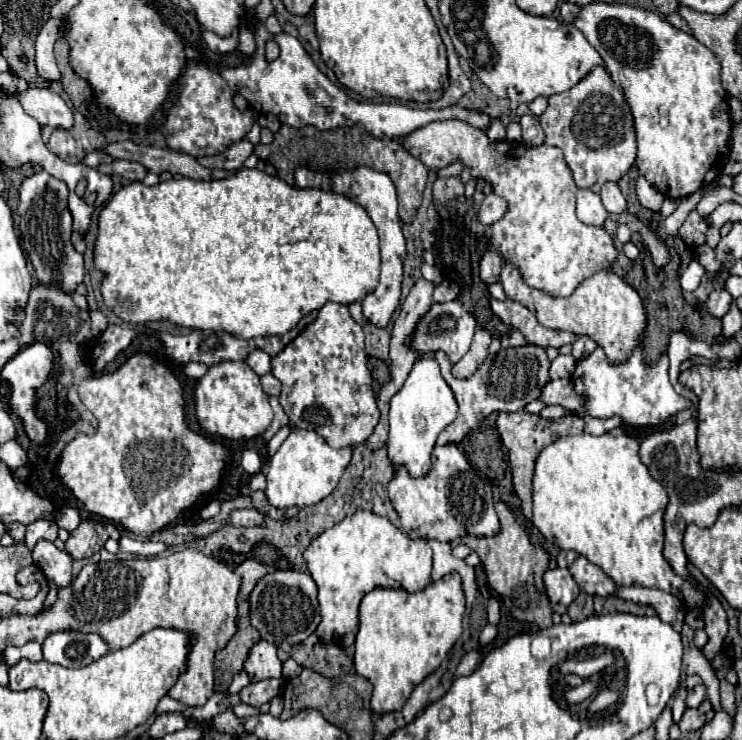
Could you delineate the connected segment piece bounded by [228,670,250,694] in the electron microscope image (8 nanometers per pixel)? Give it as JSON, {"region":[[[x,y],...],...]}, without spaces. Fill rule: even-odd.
{"region":[[[242,670],[242,672],[238,672],[238,674],[234,676],[228,692],[230,692],[230,694],[238,694],[238,692],[240,692],[244,686],[248,686],[248,684],[250,684],[250,678],[248,678],[248,674]]]}

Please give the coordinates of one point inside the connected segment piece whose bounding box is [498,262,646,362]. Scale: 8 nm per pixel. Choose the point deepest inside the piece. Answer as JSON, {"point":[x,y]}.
{"point":[606,307]}

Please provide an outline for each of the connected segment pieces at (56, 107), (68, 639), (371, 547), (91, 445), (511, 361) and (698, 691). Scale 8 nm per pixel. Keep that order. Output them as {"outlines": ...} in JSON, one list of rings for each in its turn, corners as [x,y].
{"outlines":[[[[28,86],[24,92],[14,92],[32,118],[36,118],[40,124],[56,126],[56,128],[70,128],[74,124],[72,110],[66,106],[66,102],[50,92],[48,88],[38,88],[38,86]]],[[[76,630],[52,632],[44,644],[44,660],[60,664],[66,668],[82,668],[104,654],[108,654],[108,644],[100,634],[84,634]]],[[[358,510],[356,514],[346,516],[332,528],[318,534],[306,548],[304,560],[310,576],[318,586],[322,622],[316,632],[320,634],[322,642],[336,644],[342,650],[348,650],[354,644],[354,638],[358,634],[358,606],[366,592],[374,588],[404,588],[410,592],[418,592],[430,584],[430,572],[432,572],[432,550],[428,546],[428,540],[424,538],[412,540],[406,532],[396,528],[386,516],[378,516],[372,510]]],[[[136,354],[116,372],[84,378],[78,386],[78,394],[84,406],[96,416],[98,428],[94,436],[78,434],[64,446],[58,462],[58,476],[88,512],[120,524],[134,536],[152,538],[219,483],[228,452],[210,436],[188,428],[184,422],[182,386],[162,362],[148,354]]],[[[524,344],[518,348],[506,348],[500,350],[496,356],[488,356],[480,368],[474,372],[474,376],[466,378],[466,380],[458,380],[452,376],[452,364],[448,360],[448,356],[438,350],[434,352],[434,358],[440,364],[442,376],[446,380],[446,384],[452,388],[454,398],[458,402],[458,416],[452,424],[448,424],[440,436],[438,436],[438,444],[458,444],[472,428],[478,426],[478,422],[482,418],[486,418],[492,412],[518,412],[524,410],[526,404],[534,402],[540,398],[542,388],[550,382],[550,360],[546,356],[546,350],[542,346],[536,344]]],[[[700,684],[700,686],[692,688],[692,690],[688,690],[686,706],[688,706],[688,708],[698,708],[698,706],[704,702],[704,698],[706,698],[706,686]]]]}

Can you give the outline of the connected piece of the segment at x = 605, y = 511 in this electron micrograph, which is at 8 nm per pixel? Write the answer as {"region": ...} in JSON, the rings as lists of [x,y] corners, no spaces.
{"region":[[[614,428],[602,436],[578,434],[562,436],[550,446],[546,446],[538,458],[532,480],[532,500],[534,500],[534,526],[542,532],[546,540],[560,546],[562,550],[574,550],[596,566],[602,566],[614,582],[620,586],[652,586],[678,596],[684,606],[702,606],[704,594],[698,592],[690,582],[674,574],[670,564],[662,556],[664,526],[662,516],[668,504],[668,494],[660,482],[656,482],[648,466],[640,460],[640,440],[630,436],[624,428]]]}

